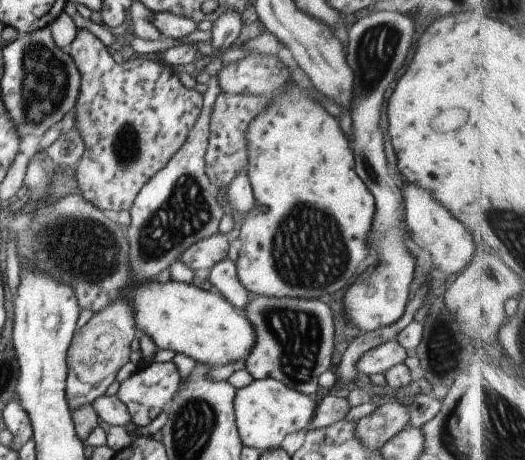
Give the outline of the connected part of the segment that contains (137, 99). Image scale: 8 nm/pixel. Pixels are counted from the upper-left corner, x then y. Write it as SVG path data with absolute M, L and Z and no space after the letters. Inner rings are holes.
M79 29L69 55L83 78L75 104L78 110L74 113L78 119L74 128L80 131L85 142L85 153L75 173L82 197L102 211L129 212L144 185L164 169L187 142L202 112L204 97L183 85L172 69L152 61L147 55L116 64L104 43L86 29Z

